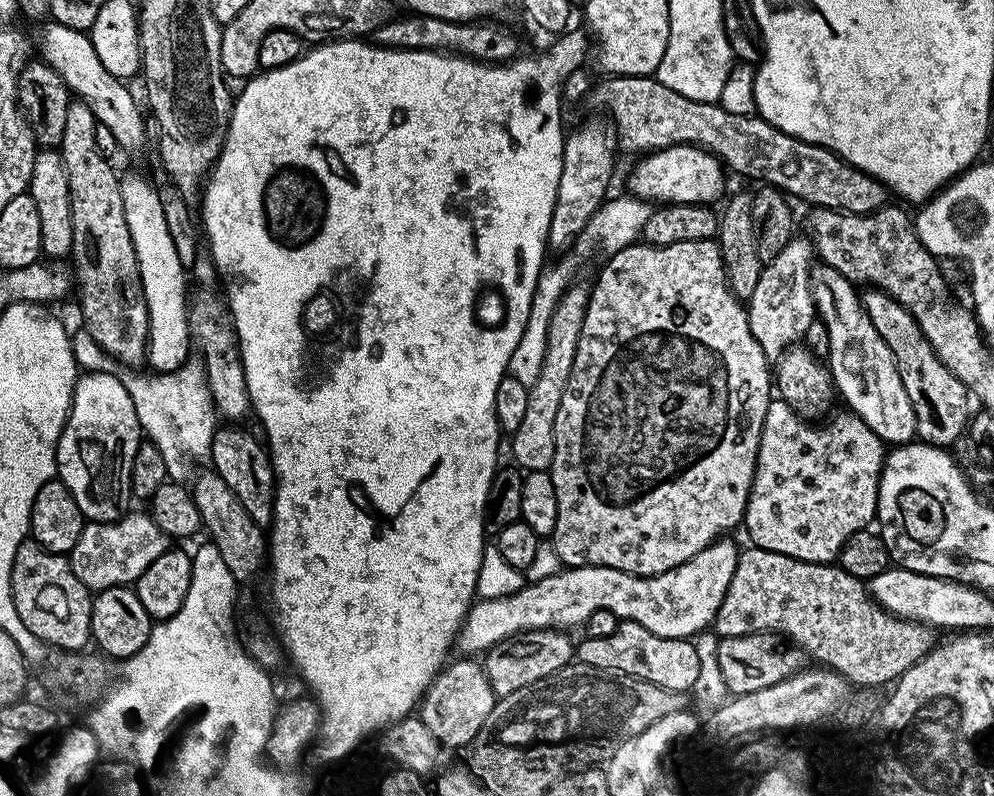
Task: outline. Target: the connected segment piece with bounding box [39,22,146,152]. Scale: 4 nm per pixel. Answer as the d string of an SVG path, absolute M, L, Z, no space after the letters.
M48 22L44 28L44 37L40 40L40 52L44 63L50 65L64 79L69 93L90 106L96 123L110 128L120 150L136 152L143 146L146 142L145 117L140 117L140 108L136 105L135 98L124 89L127 88L125 81L114 78L114 74L110 74L110 70L102 66L102 61L94 51L91 35Z

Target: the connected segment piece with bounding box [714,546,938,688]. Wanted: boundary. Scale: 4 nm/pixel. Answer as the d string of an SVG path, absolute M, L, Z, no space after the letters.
M755 546L741 551L734 578L730 578L730 586L716 615L714 631L720 638L774 632L801 648L811 659L813 656L816 659L813 661L819 662L825 669L843 676L849 685L861 684L864 688L891 685L899 680L901 674L921 660L938 640L937 633L929 625L919 624L916 620L903 620L901 616L887 612L873 598L865 581L846 574L846 570L835 563L815 564Z

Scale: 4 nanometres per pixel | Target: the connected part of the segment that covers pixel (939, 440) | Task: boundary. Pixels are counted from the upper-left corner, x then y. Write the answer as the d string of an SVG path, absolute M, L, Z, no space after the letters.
M879 290L865 291L862 299L870 322L874 322L874 330L882 334L882 342L886 342L898 366L898 378L902 378L906 394L910 394L917 437L925 444L952 446L948 444L954 443L963 432L965 435L970 424L968 387L954 374L950 374L950 370L946 370L944 363L936 357L934 346L930 346L926 334L922 334L918 322L912 317L910 310L906 310L906 306Z

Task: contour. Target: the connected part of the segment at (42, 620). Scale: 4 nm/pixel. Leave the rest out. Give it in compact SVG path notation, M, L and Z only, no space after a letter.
M25 538L14 554L12 567L12 597L18 610L18 618L26 622L26 630L43 640L45 645L64 648L65 653L76 654L90 644L92 640L92 598L93 593L74 574L72 561L67 555L59 552L47 552L45 548L31 538Z

